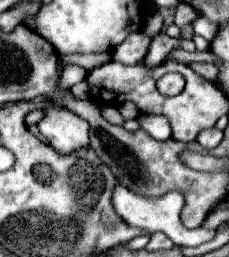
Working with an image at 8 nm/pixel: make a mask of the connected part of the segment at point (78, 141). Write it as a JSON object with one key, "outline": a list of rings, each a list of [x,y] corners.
{"outline":[[[47,106],[43,112],[45,116],[37,122],[37,126],[55,150],[73,152],[77,148],[89,146],[89,124],[77,114],[61,106]]]}

